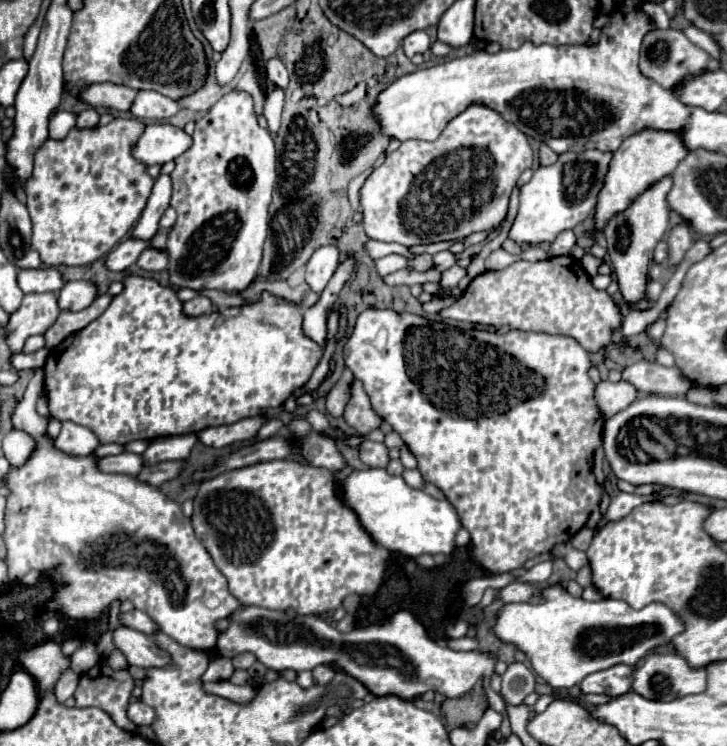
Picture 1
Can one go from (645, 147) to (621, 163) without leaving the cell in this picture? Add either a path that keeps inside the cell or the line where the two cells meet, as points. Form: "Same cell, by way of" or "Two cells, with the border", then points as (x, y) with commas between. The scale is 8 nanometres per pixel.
Same cell, by way of (641, 145)

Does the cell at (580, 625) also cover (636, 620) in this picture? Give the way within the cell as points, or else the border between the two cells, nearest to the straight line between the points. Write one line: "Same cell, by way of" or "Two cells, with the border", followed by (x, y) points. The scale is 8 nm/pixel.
Same cell, by way of (608, 618)

